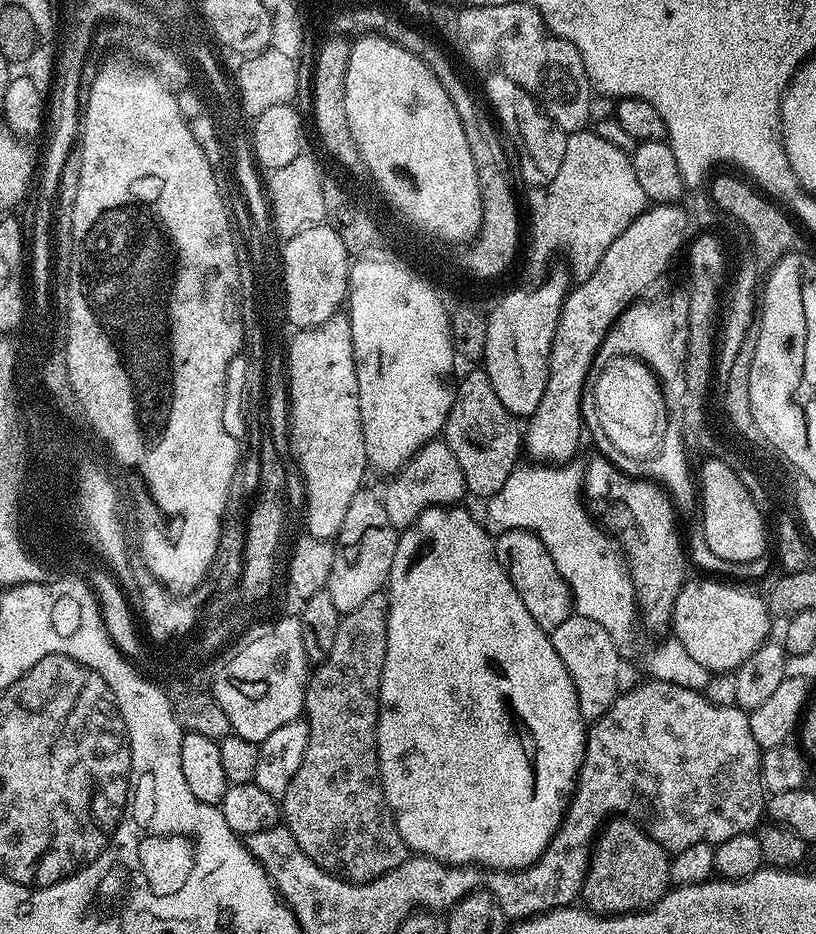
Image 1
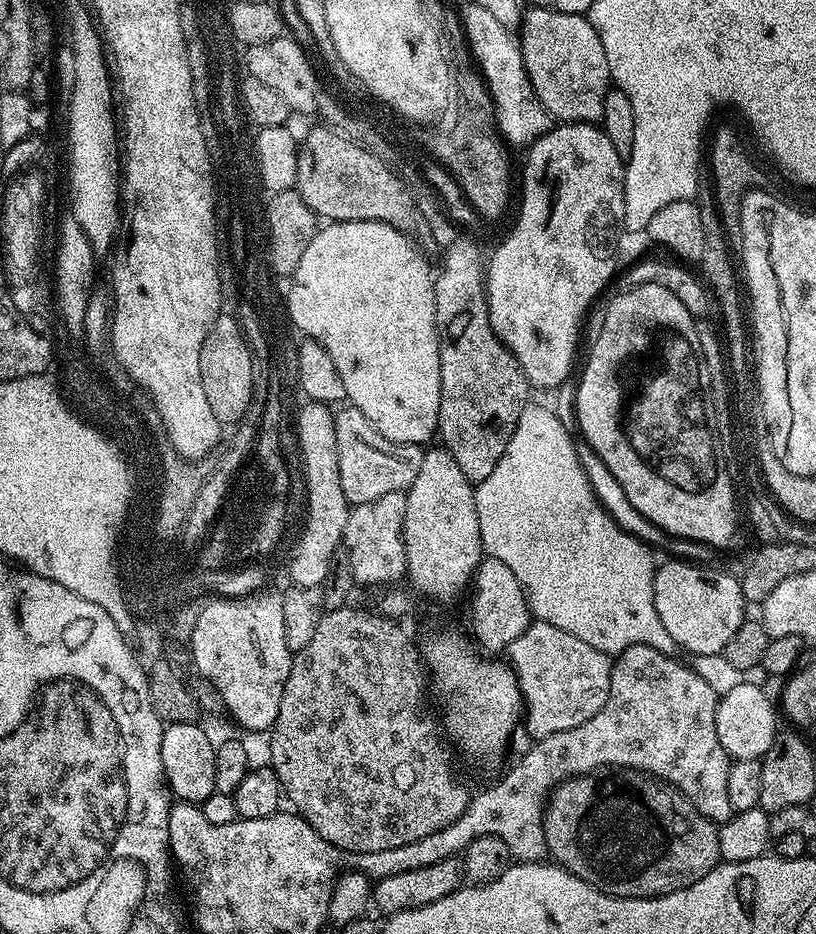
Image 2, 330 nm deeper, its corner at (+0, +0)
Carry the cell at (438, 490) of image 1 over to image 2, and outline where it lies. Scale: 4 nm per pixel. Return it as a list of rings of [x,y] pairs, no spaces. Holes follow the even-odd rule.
[[[344,406],[339,411],[334,415],[338,478],[342,482],[342,494],[346,494],[349,505],[374,502],[374,498],[382,498],[382,494],[407,493],[414,478],[418,478],[425,449],[410,442],[390,442],[390,438],[378,434],[370,421],[364,419],[362,410]]]

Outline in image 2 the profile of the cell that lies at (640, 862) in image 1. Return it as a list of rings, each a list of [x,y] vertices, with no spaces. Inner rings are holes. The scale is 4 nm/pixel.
[[[620,770],[615,774],[600,774],[587,776],[575,776],[564,780],[548,796],[548,802],[544,806],[544,833],[546,834],[546,846],[548,856],[567,872],[573,872],[578,878],[582,878],[591,888],[596,888],[606,896],[616,896],[619,900],[647,900],[654,896],[665,896],[671,892],[682,890],[686,886],[694,886],[698,878],[706,878],[721,863],[720,851],[718,850],[719,827],[707,820],[705,816],[692,805],[692,801],[684,796],[672,784],[648,775],[647,772],[633,772]]]

